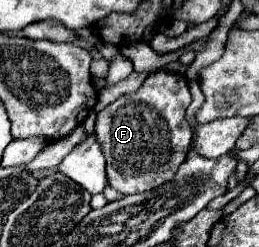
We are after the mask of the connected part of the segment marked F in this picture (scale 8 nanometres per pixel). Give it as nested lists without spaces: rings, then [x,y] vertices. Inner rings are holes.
[[[155,72],[147,76],[137,92],[121,96],[97,114],[95,138],[107,158],[111,188],[127,196],[155,190],[175,178],[177,168],[187,158],[193,138],[185,120],[189,104],[191,92],[183,74]]]

